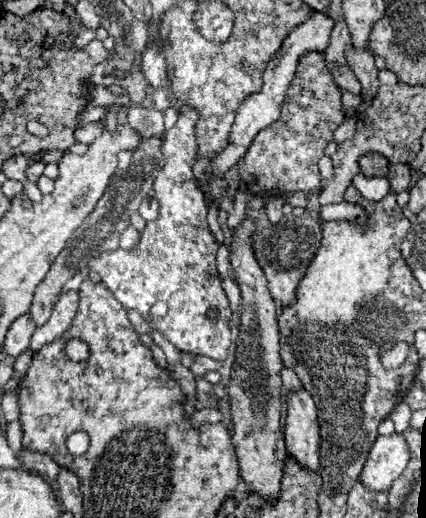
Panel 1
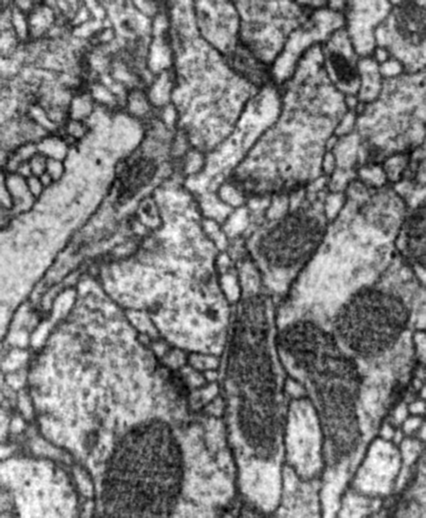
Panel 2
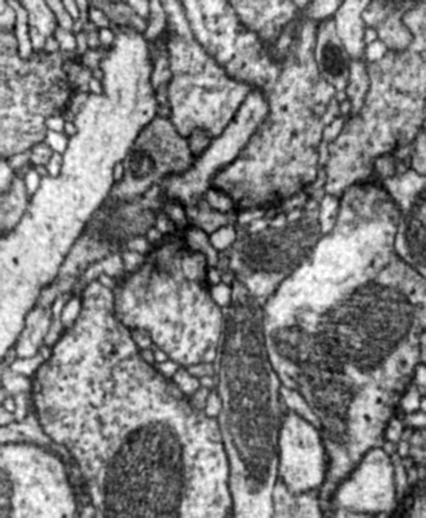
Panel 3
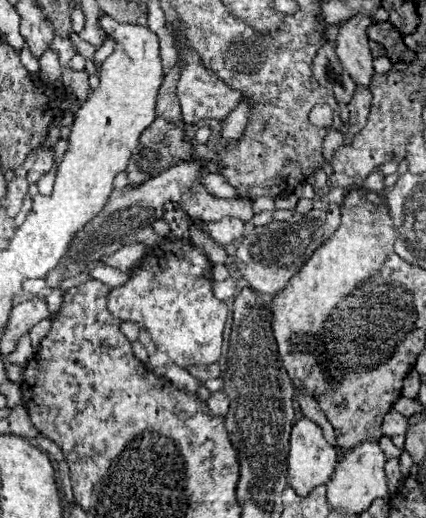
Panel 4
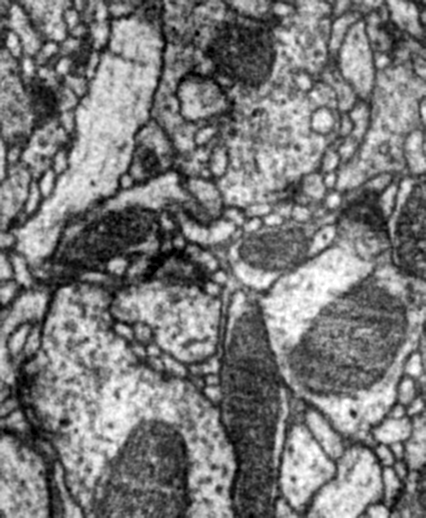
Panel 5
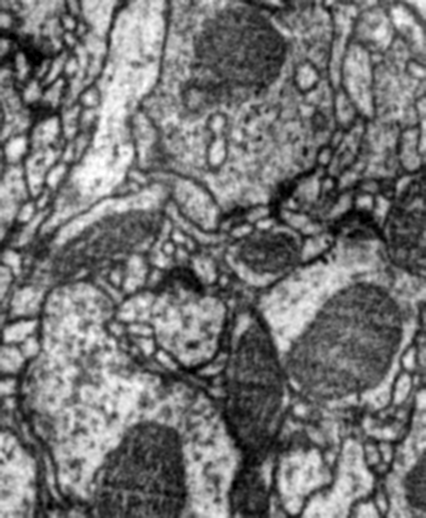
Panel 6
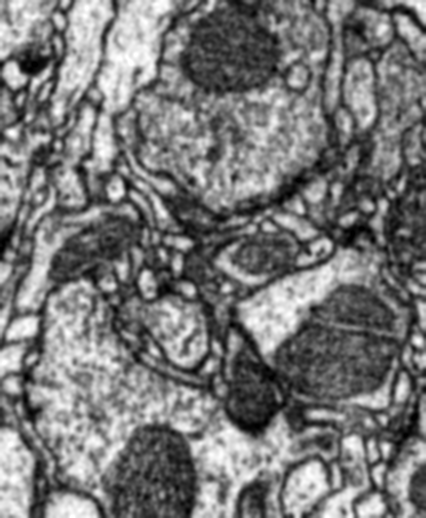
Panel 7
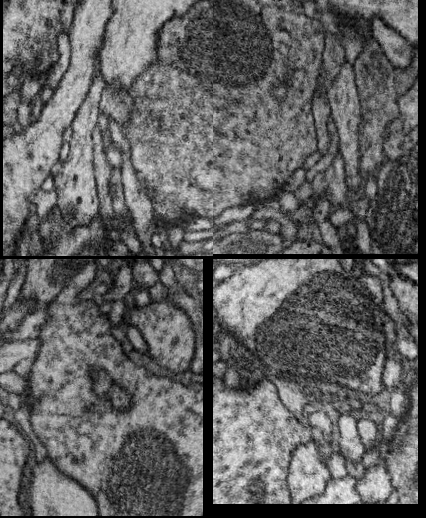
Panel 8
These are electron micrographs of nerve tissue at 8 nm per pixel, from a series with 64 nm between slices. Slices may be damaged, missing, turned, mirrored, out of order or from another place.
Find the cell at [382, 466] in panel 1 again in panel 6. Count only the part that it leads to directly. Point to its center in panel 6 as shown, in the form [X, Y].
[353, 481]

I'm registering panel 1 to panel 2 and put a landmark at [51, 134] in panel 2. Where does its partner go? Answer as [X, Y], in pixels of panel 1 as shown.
[49, 146]

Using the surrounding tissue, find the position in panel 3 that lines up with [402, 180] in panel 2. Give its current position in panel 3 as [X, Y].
[400, 174]

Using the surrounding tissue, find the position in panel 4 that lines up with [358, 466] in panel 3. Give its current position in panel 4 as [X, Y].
[358, 457]

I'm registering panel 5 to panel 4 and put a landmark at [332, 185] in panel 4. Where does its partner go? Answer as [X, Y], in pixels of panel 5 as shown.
[330, 191]

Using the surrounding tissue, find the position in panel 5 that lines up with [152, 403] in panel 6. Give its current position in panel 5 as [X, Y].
[156, 402]

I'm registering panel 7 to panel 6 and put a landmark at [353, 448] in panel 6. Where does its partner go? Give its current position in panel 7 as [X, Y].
[357, 449]

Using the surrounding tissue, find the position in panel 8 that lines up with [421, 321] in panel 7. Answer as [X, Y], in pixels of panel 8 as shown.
[408, 310]

